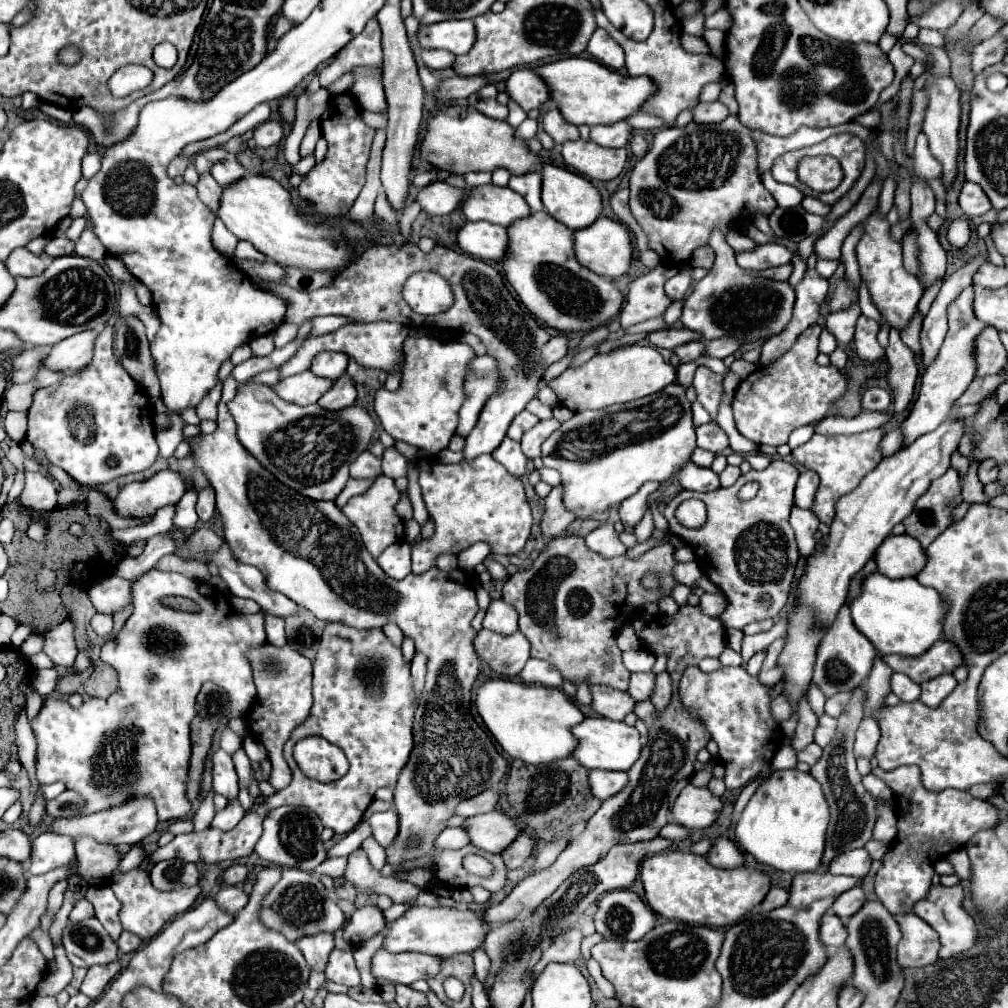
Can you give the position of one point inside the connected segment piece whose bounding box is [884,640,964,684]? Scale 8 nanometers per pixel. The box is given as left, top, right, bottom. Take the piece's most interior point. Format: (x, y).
(944, 657)

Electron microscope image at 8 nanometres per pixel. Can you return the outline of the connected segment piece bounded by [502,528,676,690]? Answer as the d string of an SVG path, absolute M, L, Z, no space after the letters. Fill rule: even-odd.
M654 528L652 536L658 544L638 560L626 556L608 560L590 552L582 536L560 536L540 552L530 570L510 576L502 588L502 598L518 612L518 626L530 642L532 658L550 662L566 680L576 684L588 678L590 684L628 688L630 672L622 664L616 632L624 622L632 622L636 610L642 610L646 602L658 602L676 584L672 576L674 546L668 542L668 532ZM644 574L662 578L660 588L644 590Z

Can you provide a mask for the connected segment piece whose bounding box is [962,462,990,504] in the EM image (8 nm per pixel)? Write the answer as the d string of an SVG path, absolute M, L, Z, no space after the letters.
M972 462L970 468L968 468L968 474L962 478L962 498L968 504L972 504L972 502L988 502L990 500L982 492L982 484L978 482L978 476L976 476L976 466L978 466L978 462Z

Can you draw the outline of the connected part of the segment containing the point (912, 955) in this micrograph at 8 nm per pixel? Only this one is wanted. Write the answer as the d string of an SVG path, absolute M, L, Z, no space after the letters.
M898 914L902 938L898 942L898 964L902 968L920 968L934 964L938 958L938 934L916 914Z

